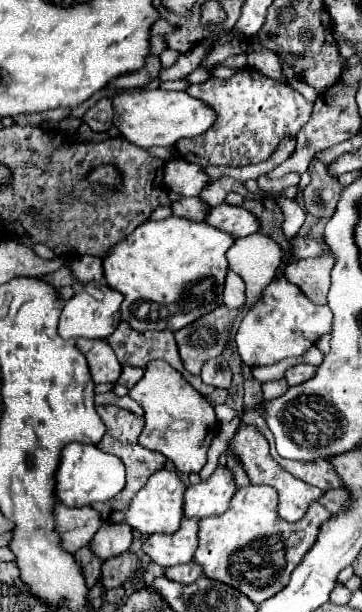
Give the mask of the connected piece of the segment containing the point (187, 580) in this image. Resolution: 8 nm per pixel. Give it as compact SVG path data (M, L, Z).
M187 562L187 564L181 564L181 566L167 568L165 576L175 580L175 582L181 582L181 584L191 584L199 576L203 576L203 568L199 568L199 564L195 564L195 562Z

